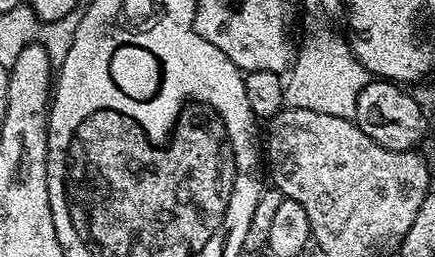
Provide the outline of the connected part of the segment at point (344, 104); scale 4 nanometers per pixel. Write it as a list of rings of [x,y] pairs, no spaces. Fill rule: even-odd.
[[[315,31],[303,43],[303,48],[298,48],[289,74],[285,79],[283,101],[288,107],[297,109],[313,109],[313,113],[329,113],[329,117],[341,117],[354,120],[357,109],[357,97],[361,97],[361,89],[369,82],[369,73],[356,61],[355,56],[349,53],[346,42],[333,39],[327,31]]]

